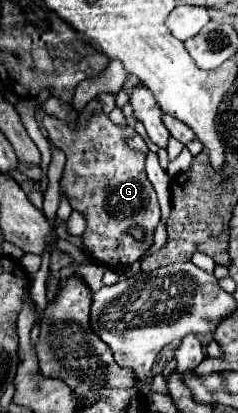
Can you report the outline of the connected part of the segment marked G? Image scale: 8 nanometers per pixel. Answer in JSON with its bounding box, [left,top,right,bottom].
[43,115,161,267]

